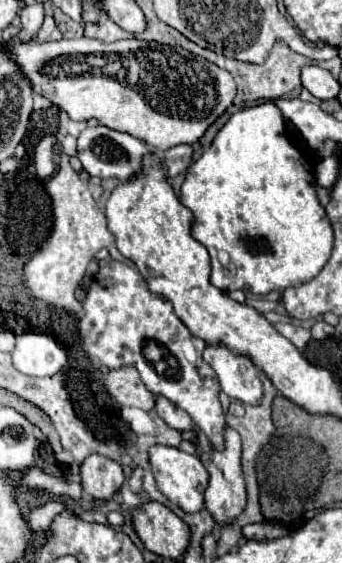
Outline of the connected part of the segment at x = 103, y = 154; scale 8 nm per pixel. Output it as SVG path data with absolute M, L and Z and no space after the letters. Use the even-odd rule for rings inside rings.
M100 124L94 128L82 130L78 136L78 158L84 166L84 170L90 176L98 176L98 178L128 180L130 176L136 176L140 172L140 158L146 152L150 152L146 142L142 142L130 134L124 134L124 132L110 130L110 128L100 126Z

